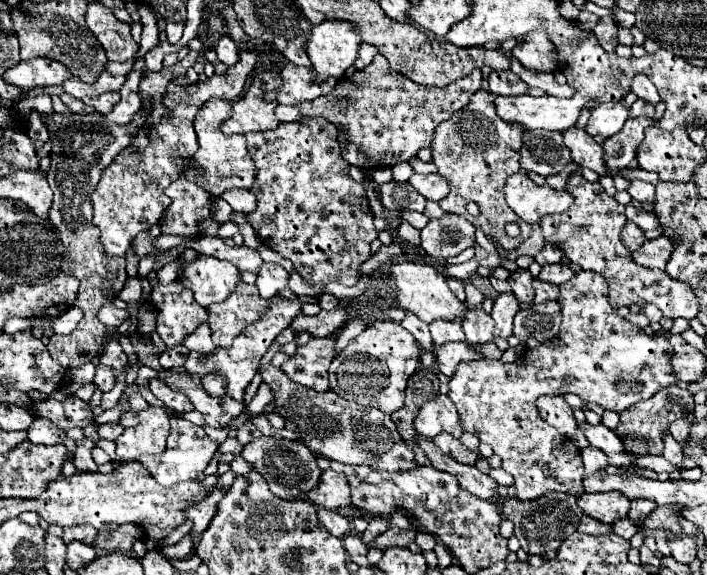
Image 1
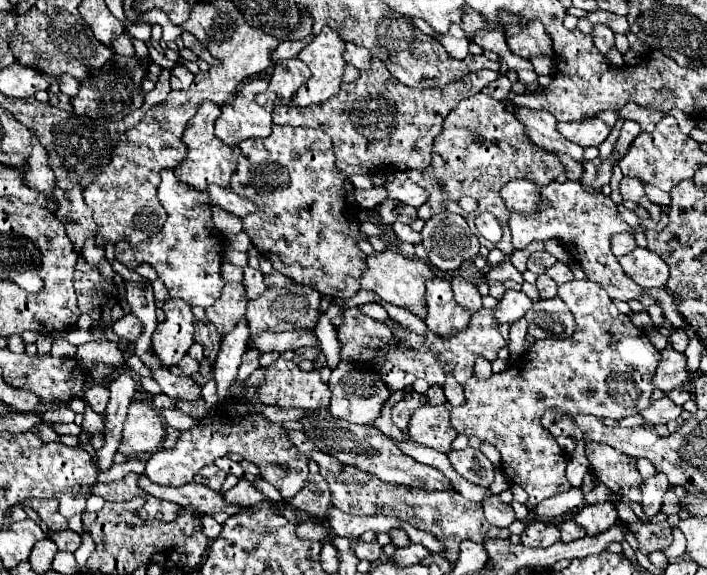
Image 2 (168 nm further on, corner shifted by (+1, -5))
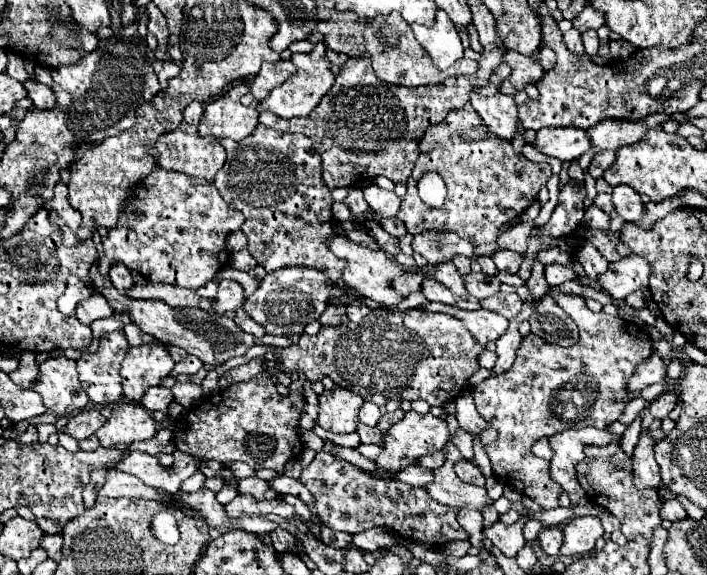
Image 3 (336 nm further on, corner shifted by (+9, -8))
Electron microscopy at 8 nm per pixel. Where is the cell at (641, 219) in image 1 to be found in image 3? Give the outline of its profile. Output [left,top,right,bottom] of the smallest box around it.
[583,205,611,231]

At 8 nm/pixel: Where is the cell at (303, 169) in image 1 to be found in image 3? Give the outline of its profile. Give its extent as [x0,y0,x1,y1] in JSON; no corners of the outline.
[213,125,349,291]

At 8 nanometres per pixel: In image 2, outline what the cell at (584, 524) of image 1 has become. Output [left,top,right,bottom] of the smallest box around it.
[559,518,585,542]

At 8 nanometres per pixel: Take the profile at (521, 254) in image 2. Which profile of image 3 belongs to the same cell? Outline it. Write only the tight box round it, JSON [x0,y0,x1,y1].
[493,251,523,275]

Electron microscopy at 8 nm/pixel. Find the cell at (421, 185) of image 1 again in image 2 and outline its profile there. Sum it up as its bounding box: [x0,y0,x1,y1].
[385,180,427,208]

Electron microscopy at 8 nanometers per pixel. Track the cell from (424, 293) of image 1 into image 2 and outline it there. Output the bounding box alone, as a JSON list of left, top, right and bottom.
[361,250,435,318]

